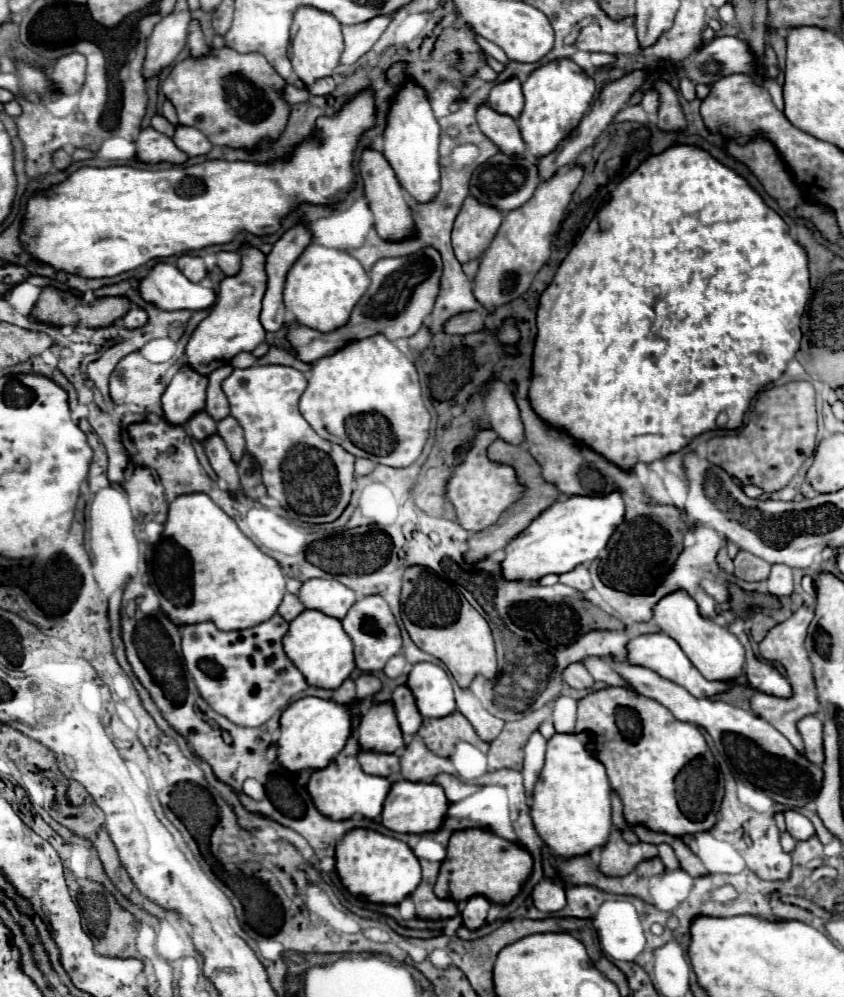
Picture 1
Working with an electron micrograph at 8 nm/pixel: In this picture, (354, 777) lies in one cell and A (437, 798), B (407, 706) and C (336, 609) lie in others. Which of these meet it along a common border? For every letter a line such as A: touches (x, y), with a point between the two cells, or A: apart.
A: touches (385, 799)
B: apart
C: apart

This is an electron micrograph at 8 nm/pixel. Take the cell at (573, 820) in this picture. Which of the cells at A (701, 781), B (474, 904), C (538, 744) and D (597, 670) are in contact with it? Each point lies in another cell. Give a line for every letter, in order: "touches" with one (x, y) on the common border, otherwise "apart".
A: touches (597, 755)
B: apart
C: touches (543, 767)
D: apart

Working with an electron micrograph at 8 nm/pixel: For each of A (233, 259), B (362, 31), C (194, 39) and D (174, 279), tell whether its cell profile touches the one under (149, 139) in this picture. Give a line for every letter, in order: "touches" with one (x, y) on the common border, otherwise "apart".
A: apart
B: apart
C: apart
D: apart

